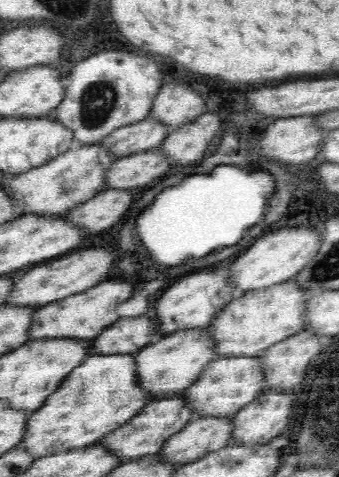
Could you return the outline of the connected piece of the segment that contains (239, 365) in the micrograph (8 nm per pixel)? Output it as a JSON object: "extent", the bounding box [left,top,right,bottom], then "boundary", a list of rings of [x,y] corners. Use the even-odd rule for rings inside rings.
{"extent":[180,358,262,418],"boundary":[[[256,358],[213,359],[200,372],[199,378],[180,394],[184,409],[196,418],[231,418],[262,393],[260,364]]]}

